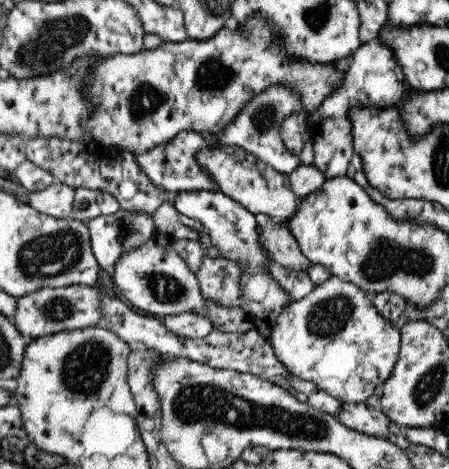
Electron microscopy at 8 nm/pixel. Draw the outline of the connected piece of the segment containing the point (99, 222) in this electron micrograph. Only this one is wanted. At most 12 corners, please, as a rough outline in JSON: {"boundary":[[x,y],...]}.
{"boundary":[[124,210],[87,220],[90,248],[108,271],[155,232],[152,217]]}

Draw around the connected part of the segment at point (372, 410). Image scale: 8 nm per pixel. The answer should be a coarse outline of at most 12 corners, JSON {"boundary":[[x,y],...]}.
{"boundary":[[342,403],[337,420],[347,428],[406,448],[407,428],[374,406]]}

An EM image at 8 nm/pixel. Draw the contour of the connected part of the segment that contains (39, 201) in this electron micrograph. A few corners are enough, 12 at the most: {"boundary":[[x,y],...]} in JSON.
{"boundary":[[58,181],[29,193],[28,205],[72,218],[75,188]]}

